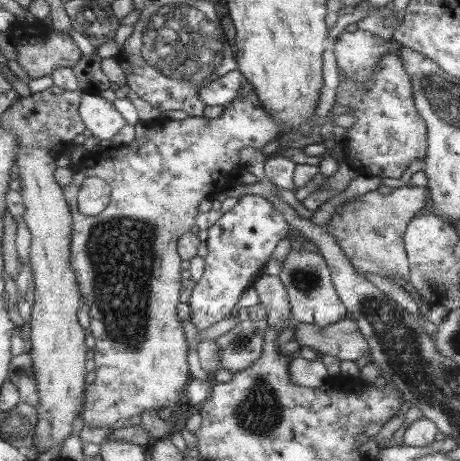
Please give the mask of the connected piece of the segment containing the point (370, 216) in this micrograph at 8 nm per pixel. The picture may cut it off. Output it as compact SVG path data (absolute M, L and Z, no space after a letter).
M407 185L394 189L389 195L380 195L376 191L365 193L355 197L355 199L349 199L337 207L333 216L325 224L325 229L336 239L337 246L340 247L348 261L360 274L371 273L371 275L379 275L379 277L385 277L392 282L407 279L410 270L408 269L407 253L404 249L404 232L415 213L424 207L427 192L426 187Z

